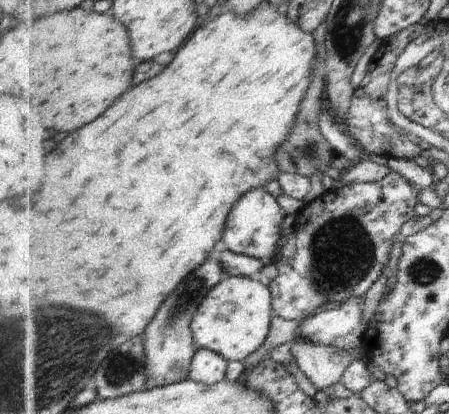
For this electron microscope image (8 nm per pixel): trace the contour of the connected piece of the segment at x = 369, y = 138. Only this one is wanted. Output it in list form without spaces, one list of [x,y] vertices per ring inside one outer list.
[[[423,23],[415,24],[397,32],[388,38],[383,39],[379,46],[379,51],[375,54],[375,62],[369,68],[364,79],[365,84],[354,90],[350,116],[346,121],[347,133],[351,135],[361,145],[367,154],[377,154],[385,158],[415,159],[419,155],[424,156],[426,151],[415,143],[415,140],[405,134],[398,126],[391,121],[390,109],[385,101],[385,93],[389,88],[393,88],[396,83],[394,77],[394,67],[397,58],[405,51],[405,48],[421,37],[428,29]]]

